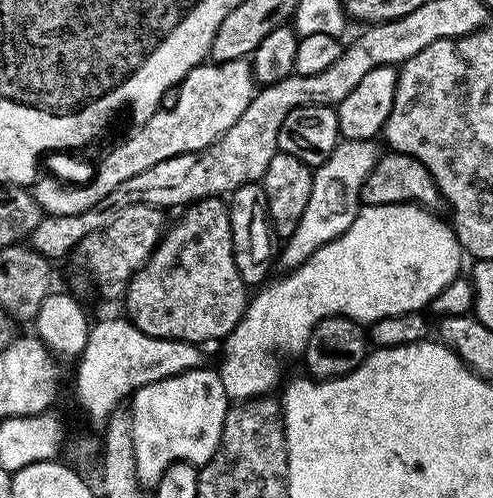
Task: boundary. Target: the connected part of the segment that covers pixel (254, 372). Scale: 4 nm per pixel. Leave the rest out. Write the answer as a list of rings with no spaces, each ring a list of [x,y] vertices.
[[[399,203],[399,204],[381,204],[373,206],[364,206],[359,212],[359,216],[353,221],[353,225],[349,225],[349,229],[345,229],[345,233],[341,233],[341,237],[337,237],[333,241],[329,241],[324,247],[319,247],[313,253],[313,257],[309,257],[309,261],[305,261],[300,267],[294,268],[284,279],[279,279],[276,283],[268,282],[247,304],[247,312],[241,317],[241,321],[222,340],[223,347],[223,364],[217,367],[219,380],[225,389],[228,400],[242,401],[244,399],[257,399],[267,397],[272,394],[271,391],[275,387],[275,382],[279,379],[279,359],[275,355],[295,355],[302,356],[305,345],[309,341],[309,333],[313,333],[313,329],[322,319],[330,315],[344,315],[357,322],[370,325],[376,323],[381,317],[386,315],[400,315],[401,313],[409,313],[410,311],[423,311],[430,308],[433,297],[437,297],[437,293],[441,293],[441,289],[445,289],[451,284],[452,279],[460,274],[459,262],[465,259],[465,252],[459,245],[458,239],[455,238],[455,232],[446,222],[443,223],[438,219],[438,214],[432,213],[430,210],[418,205],[417,203]]]

